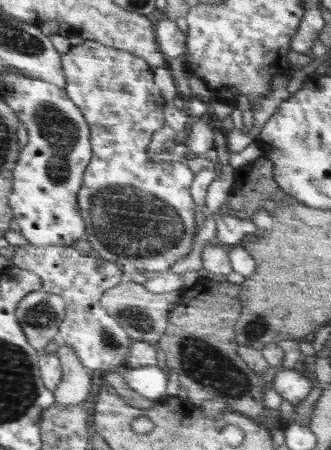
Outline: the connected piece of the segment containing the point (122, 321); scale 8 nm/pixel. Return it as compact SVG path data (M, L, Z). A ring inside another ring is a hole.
M128 279L107 290L102 295L100 304L126 330L128 336L133 337L134 340L147 342L156 348L159 338L168 326L167 316L169 312L180 302L185 291L185 289L178 289L172 292L154 294L146 290L144 285Z

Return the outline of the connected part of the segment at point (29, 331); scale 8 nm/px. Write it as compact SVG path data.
M44 288L26 295L18 303L15 315L28 344L41 352L52 340L57 340L65 308L65 300L60 295Z

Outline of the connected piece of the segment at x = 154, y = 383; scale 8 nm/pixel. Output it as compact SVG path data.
M149 365L129 368L124 382L131 390L154 402L166 397L169 380L157 365Z

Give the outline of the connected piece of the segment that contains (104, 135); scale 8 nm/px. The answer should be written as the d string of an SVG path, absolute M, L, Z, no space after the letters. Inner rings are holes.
M85 40L83 44L71 45L70 50L62 53L61 65L66 79L64 89L73 99L74 104L81 109L81 113L92 131L93 159L92 162L88 164L86 171L84 171L82 186L77 192L77 209L84 219L86 238L93 247L93 253L102 257L104 260L127 267L129 272L133 271L134 273L138 273L141 270L146 270L150 272L150 275L155 275L162 271L168 271L170 266L176 264L180 258L184 258L184 256L192 250L192 236L194 236L194 232L196 232L196 226L194 226L195 200L193 196L190 196L192 192L190 184L193 184L192 178L194 178L194 172L192 172L188 166L184 166L182 162L178 162L180 168L164 168L162 163L150 160L148 150L151 140L153 140L153 135L164 126L164 114L162 114L164 98L160 96L160 92L158 92L156 86L154 86L154 72L152 72L152 68L150 68L150 64L134 53L126 52L122 49L111 47L110 45L103 45L98 41Z

